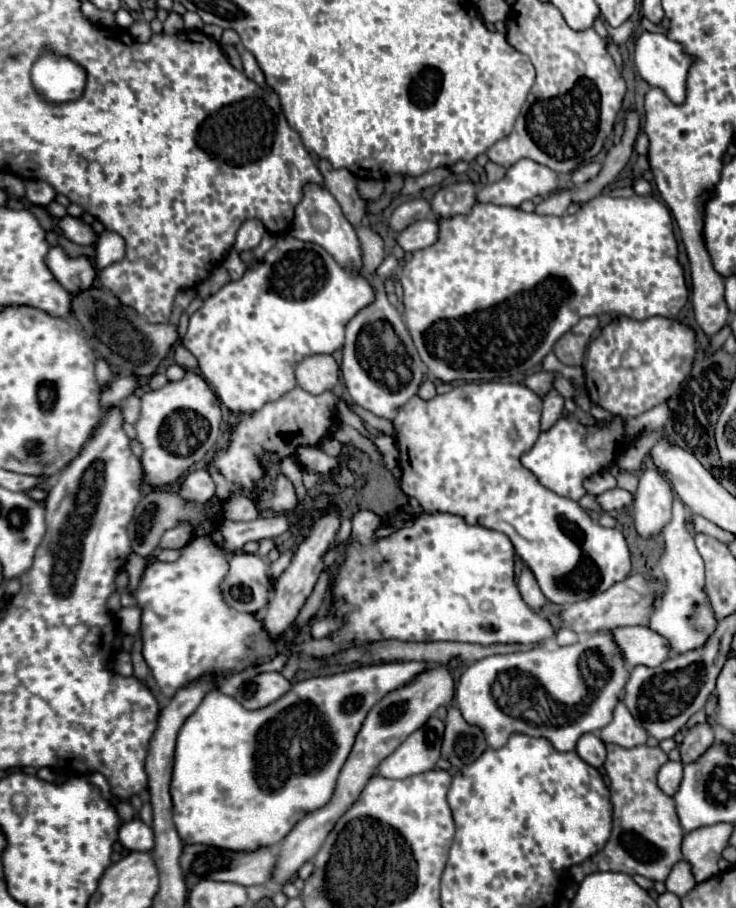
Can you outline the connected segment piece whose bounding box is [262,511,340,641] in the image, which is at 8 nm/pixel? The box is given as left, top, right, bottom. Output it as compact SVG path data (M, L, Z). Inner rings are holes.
M334 511L324 513L324 515L314 523L310 535L308 535L308 537L302 541L302 545L298 547L298 551L296 551L296 555L294 555L290 567L288 567L288 569L282 573L282 577L278 579L278 583L276 583L276 587L274 587L274 593L272 593L270 601L268 601L268 607L266 607L264 615L262 615L264 631L266 631L272 639L280 641L280 637L286 633L286 629L290 629L290 625L292 625L294 619L298 617L298 611L302 609L302 605L306 603L306 599L308 599L310 593L314 591L314 585L316 585L318 575L320 575L320 571L322 571L322 559L324 559L326 551L332 547L338 527L340 527L340 517L338 517L338 513L334 513Z

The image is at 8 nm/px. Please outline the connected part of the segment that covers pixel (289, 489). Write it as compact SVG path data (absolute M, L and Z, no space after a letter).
M282 473L276 477L276 487L274 491L260 491L256 495L256 503L264 509L272 509L272 511L294 511L298 505L298 499L294 495L294 485L290 483L288 477L284 477Z

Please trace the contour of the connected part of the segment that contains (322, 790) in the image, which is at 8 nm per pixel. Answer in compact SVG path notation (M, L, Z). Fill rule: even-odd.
M392 661L304 679L294 683L278 703L270 703L270 707L258 711L246 711L234 697L224 695L220 689L210 691L198 711L186 719L176 741L170 795L172 819L180 839L188 845L198 843L228 851L254 851L254 847L280 845L306 813L320 809L330 801L338 773L374 703L378 703L382 695L404 687L418 671L426 671L428 667L430 663L426 661ZM298 759L304 759L304 773L300 771Z

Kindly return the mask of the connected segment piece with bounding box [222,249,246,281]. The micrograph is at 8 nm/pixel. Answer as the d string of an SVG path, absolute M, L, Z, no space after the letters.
M234 249L228 251L228 255L226 255L226 259L224 259L222 265L224 265L226 271L230 273L230 279L232 279L232 281L238 281L238 279L244 275L244 271L246 271L246 265L242 263L240 255L238 255Z

